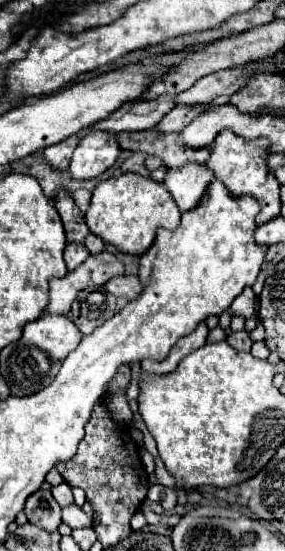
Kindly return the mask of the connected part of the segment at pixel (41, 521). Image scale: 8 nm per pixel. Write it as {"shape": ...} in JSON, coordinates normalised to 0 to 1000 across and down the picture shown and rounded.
{"shape":[[[123,891],[95,913],[88,913],[88,931],[102,938],[102,949],[186,967],[200,964],[200,956],[221,949],[214,946],[214,920],[207,913],[186,906],[179,891]]]}

